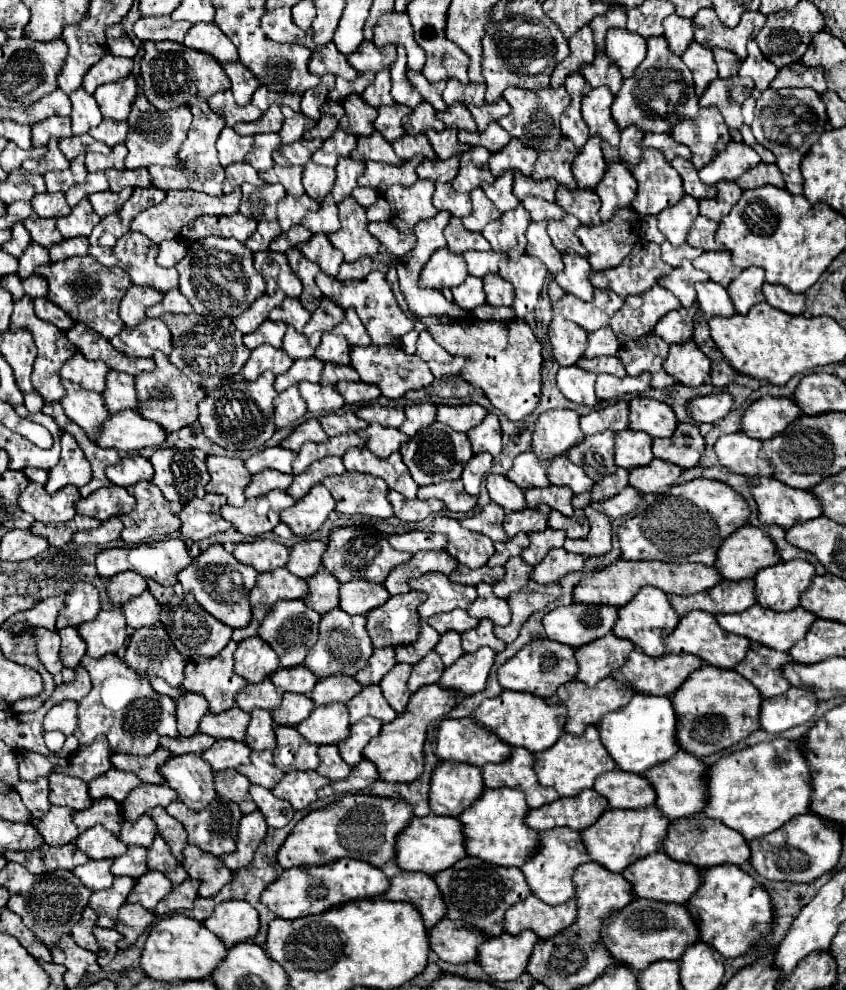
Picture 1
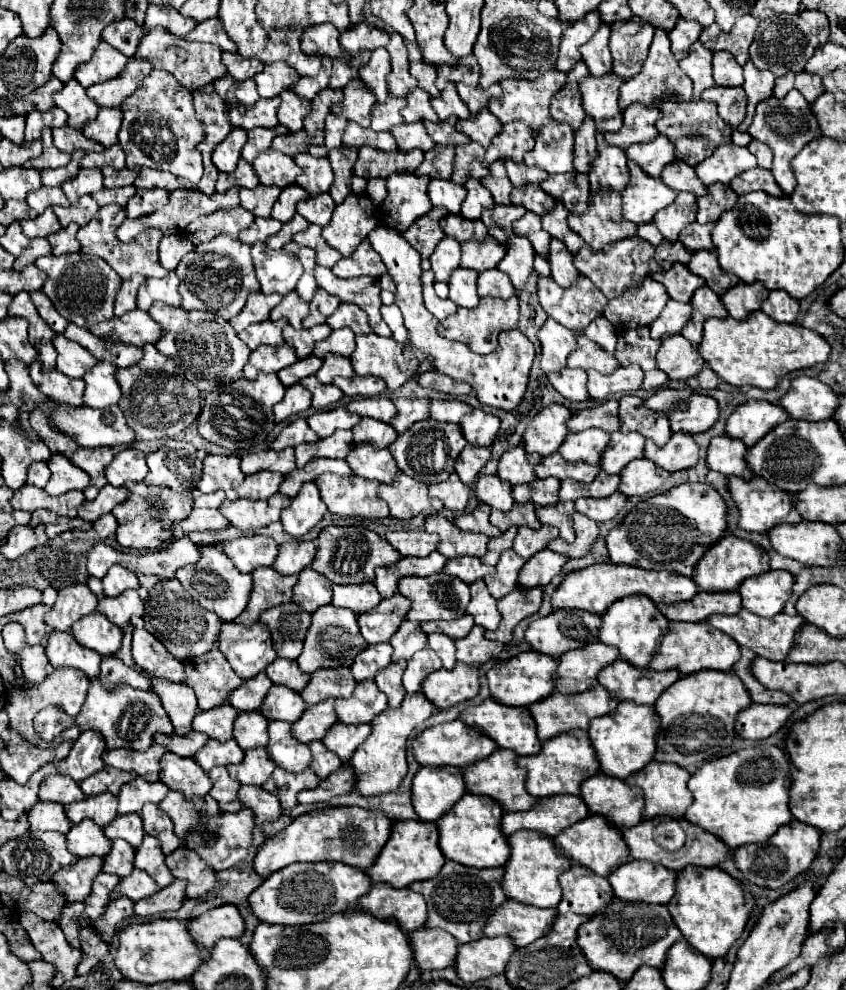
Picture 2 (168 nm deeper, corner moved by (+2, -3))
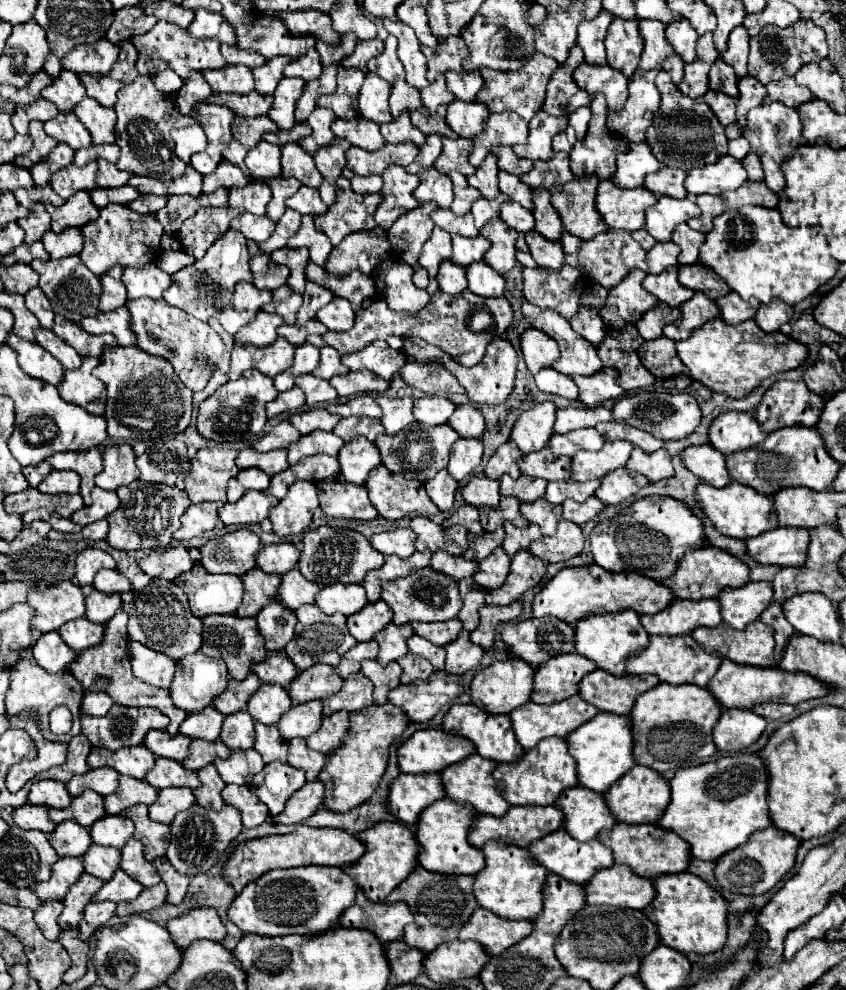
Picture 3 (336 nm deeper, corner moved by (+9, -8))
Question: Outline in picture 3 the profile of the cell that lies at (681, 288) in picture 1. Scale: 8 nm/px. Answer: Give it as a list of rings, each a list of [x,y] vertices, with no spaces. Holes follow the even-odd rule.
[[[667,268],[661,274],[647,274],[643,280],[643,288],[651,292],[657,300],[669,304],[669,306],[681,306],[687,302],[695,292],[689,288],[683,288],[677,280],[677,268]]]

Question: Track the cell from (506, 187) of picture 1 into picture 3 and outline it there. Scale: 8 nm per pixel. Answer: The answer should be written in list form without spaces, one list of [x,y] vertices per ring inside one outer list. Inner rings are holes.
[[[493,152],[487,154],[487,158],[483,160],[483,164],[477,168],[477,172],[473,176],[469,176],[469,186],[477,188],[483,196],[491,198],[491,196],[497,196],[499,194],[499,188],[497,188],[497,156]]]

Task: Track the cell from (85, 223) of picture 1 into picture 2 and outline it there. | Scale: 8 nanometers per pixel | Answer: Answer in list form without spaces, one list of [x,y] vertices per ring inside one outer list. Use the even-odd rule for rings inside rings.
[[[90,195],[82,197],[78,201],[78,205],[70,205],[70,207],[54,207],[54,213],[60,221],[62,227],[68,227],[70,223],[78,223],[80,227],[84,227],[92,217],[94,213],[98,211],[98,205],[94,203],[94,199]]]

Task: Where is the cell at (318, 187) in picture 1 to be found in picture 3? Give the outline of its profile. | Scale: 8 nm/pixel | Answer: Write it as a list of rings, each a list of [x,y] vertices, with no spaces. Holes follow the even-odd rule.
[[[297,142],[285,144],[281,148],[281,174],[283,176],[295,176],[303,186],[319,188],[323,182],[323,176],[319,174],[313,156],[307,154]]]

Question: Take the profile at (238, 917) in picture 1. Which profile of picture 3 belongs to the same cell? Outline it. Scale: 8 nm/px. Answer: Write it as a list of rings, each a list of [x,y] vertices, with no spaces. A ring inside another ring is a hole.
[[[195,908],[181,914],[179,918],[171,918],[167,922],[167,932],[171,934],[179,950],[185,950],[193,940],[201,938],[221,942],[227,934],[213,908]]]

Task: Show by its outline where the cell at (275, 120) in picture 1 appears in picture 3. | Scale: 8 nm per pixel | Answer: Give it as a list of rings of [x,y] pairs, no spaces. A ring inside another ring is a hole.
[[[253,90],[249,94],[217,94],[217,92],[211,94],[213,104],[227,106],[235,114],[247,116],[247,118],[267,114],[271,108],[271,100],[273,100],[273,94],[261,94],[257,90]]]

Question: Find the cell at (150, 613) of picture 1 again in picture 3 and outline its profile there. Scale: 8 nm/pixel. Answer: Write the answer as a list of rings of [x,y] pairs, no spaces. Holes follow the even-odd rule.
[[[93,590],[85,598],[85,606],[87,606],[87,618],[91,622],[107,624],[107,620],[111,620],[111,616],[115,616],[115,612],[121,608],[121,596]]]

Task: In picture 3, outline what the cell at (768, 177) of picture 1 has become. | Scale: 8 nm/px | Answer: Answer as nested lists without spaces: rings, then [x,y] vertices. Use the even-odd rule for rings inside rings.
[[[745,182],[739,190],[723,194],[729,204],[755,204],[763,208],[777,208],[779,196],[771,192],[763,182]]]

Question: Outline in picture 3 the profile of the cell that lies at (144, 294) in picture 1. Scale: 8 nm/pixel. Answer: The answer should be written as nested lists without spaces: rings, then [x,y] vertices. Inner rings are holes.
[[[111,268],[103,276],[99,276],[101,288],[103,288],[103,292],[99,296],[99,310],[115,310],[115,308],[125,306],[127,290],[125,290],[125,284],[117,278],[117,274],[113,270],[117,270],[117,274],[119,274],[119,268]]]

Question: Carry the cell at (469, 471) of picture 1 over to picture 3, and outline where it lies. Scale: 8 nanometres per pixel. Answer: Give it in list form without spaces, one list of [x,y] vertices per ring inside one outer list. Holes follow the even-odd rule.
[[[459,438],[449,454],[449,466],[447,470],[451,472],[451,476],[461,482],[463,478],[467,478],[475,466],[479,466],[483,456],[483,444],[481,440],[463,440]]]

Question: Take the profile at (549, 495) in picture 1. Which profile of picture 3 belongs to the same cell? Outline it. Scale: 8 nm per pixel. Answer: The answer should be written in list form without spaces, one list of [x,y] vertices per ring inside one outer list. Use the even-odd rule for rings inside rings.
[[[503,476],[505,480],[501,480],[501,496],[503,496],[503,484],[507,482],[507,488],[511,492],[511,496],[515,494],[519,500],[525,500],[525,502],[531,502],[531,500],[537,500],[537,498],[543,498],[545,494],[545,488],[547,488],[547,480],[531,480],[527,476],[519,476],[515,480],[515,486],[513,486],[513,478],[509,476]]]

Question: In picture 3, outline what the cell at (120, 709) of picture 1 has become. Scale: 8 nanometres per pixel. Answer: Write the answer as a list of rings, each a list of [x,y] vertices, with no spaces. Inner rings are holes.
[[[113,706],[103,718],[81,714],[81,732],[93,746],[105,746],[109,750],[137,746],[149,730],[165,730],[167,724],[167,716],[155,708]]]

